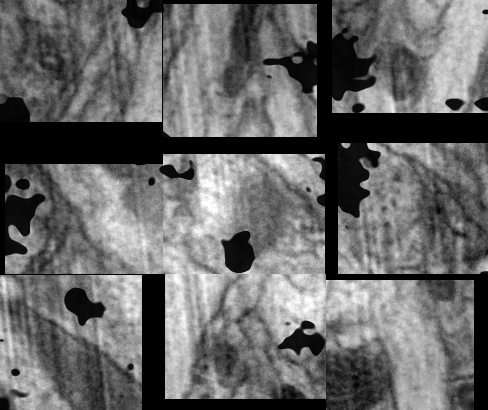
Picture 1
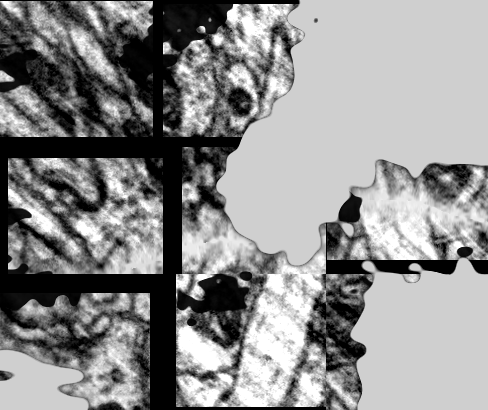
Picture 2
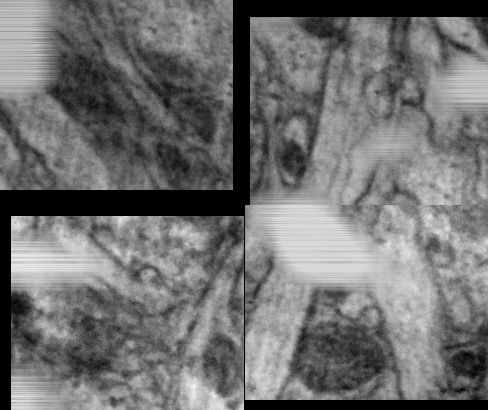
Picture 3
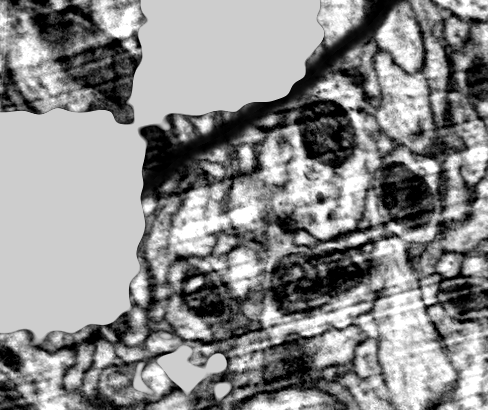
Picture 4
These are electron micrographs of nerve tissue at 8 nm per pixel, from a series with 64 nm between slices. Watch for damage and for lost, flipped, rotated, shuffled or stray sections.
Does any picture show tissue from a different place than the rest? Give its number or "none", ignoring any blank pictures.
none

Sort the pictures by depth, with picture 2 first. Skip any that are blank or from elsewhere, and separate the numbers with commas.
2, 3, 1, 4

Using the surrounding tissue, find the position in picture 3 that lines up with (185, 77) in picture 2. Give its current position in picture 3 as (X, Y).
(218, 93)

